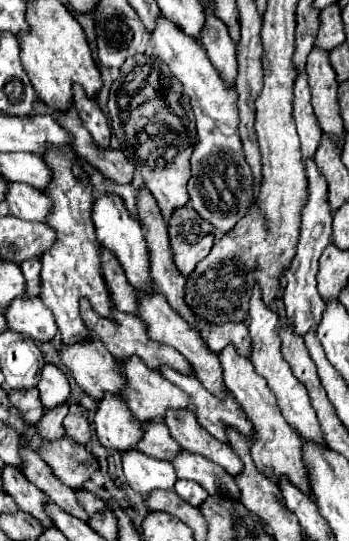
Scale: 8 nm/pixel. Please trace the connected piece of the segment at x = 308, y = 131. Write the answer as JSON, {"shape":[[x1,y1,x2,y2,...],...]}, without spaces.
{"shape":[[301,73,295,81,295,99,293,99,293,119,297,125,297,135,301,141,301,153,303,161,311,159,315,155,315,149,321,141,321,129,315,121,311,101,309,101,309,85,307,75]]}

